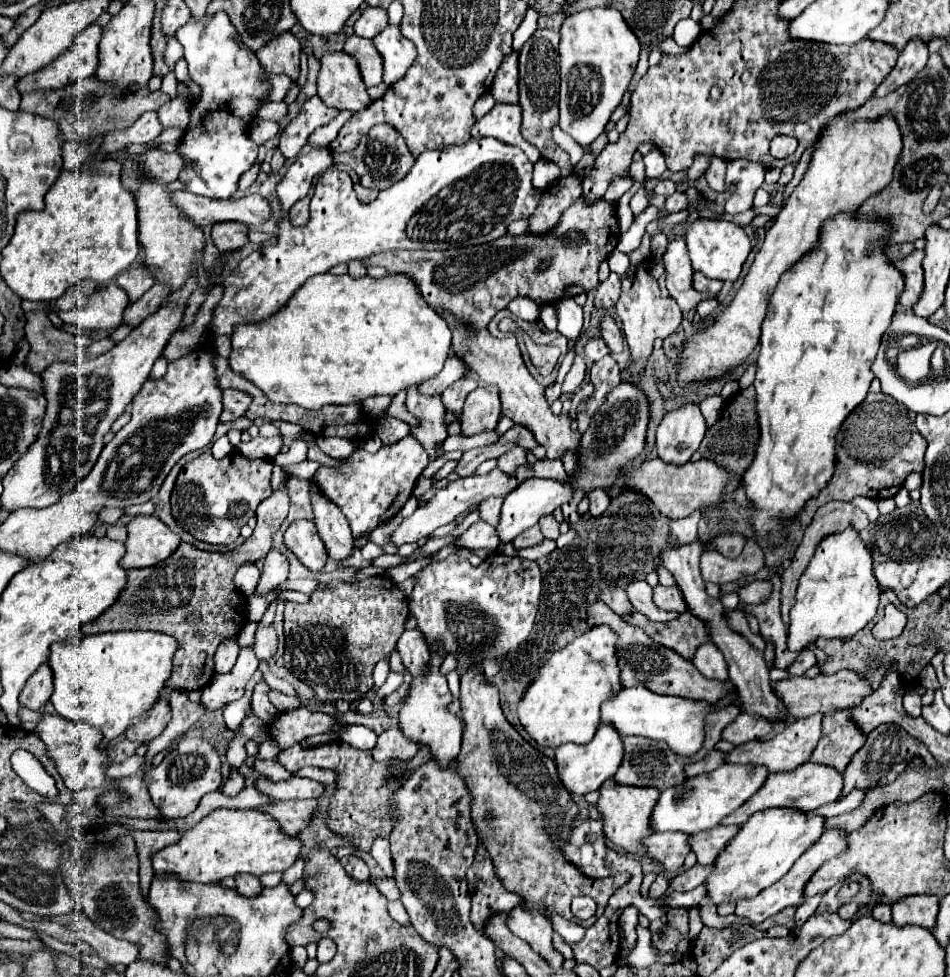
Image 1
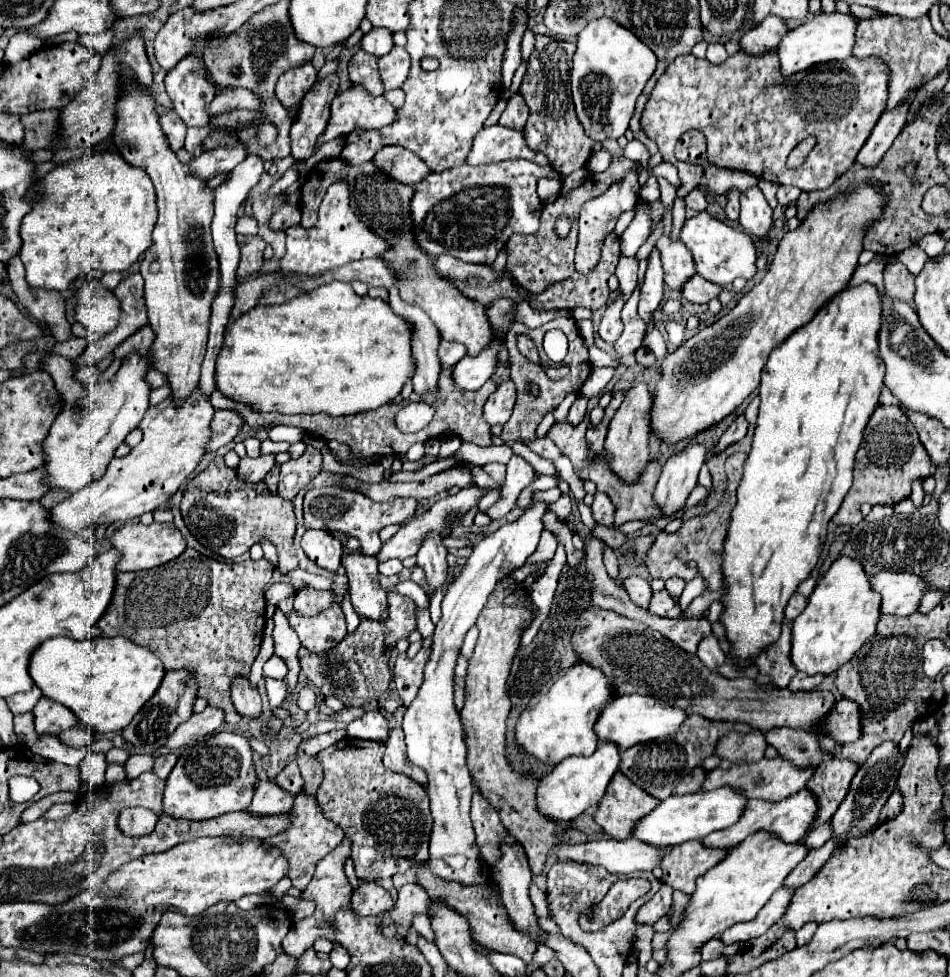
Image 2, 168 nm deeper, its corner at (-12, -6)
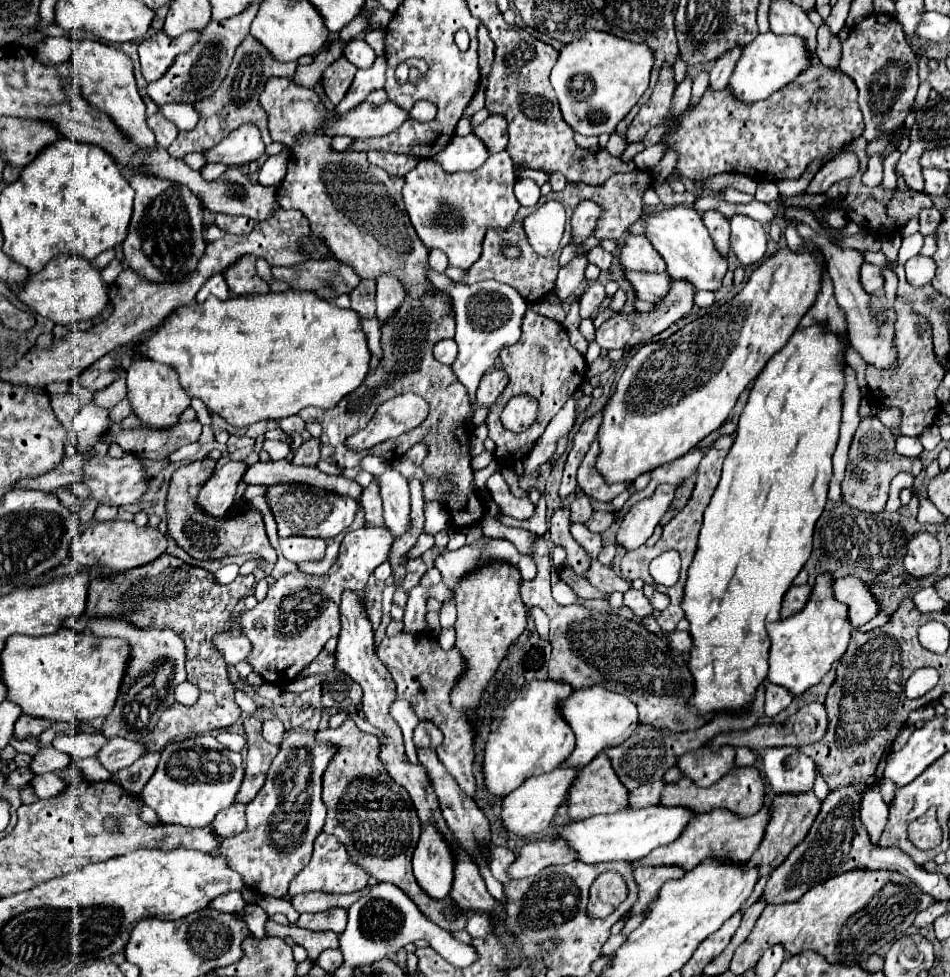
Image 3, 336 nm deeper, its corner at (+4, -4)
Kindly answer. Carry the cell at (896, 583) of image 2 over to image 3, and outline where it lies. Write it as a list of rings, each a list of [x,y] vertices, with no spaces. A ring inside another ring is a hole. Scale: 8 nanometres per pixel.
[[[840,577],[834,581],[834,595],[848,605],[852,627],[862,627],[880,613],[880,603],[870,587],[858,577]]]

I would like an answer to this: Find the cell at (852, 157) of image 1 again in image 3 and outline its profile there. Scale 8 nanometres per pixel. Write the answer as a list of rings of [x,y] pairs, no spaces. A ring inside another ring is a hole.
[[[804,241],[800,251],[790,251],[786,245],[760,263],[752,271],[744,289],[728,303],[708,311],[664,341],[642,345],[626,363],[616,393],[604,407],[598,431],[600,455],[596,459],[596,469],[604,475],[604,479],[608,479],[608,483],[632,483],[640,473],[652,471],[686,455],[698,445],[698,441],[716,431],[728,419],[740,393],[758,377],[766,361],[784,347],[804,313],[812,307],[816,295],[820,293],[824,269],[826,259],[816,245]]]

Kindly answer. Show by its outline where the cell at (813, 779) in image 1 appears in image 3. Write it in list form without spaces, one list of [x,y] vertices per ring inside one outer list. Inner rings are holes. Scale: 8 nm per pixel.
[[[764,805],[756,815],[740,817],[728,809],[714,809],[710,813],[696,815],[692,823],[686,827],[686,831],[676,839],[674,843],[668,843],[664,847],[658,847],[648,855],[648,859],[642,859],[634,865],[680,865],[686,871],[694,869],[702,859],[706,857],[722,857],[730,855],[736,863],[746,863],[752,857],[752,851],[756,851],[764,839],[764,831],[768,827],[772,815],[772,805]]]

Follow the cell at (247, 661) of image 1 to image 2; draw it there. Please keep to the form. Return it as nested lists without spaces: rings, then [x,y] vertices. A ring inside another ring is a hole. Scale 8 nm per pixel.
[[[206,707],[202,713],[194,713],[184,725],[178,725],[176,733],[168,737],[166,747],[168,749],[180,749],[196,739],[204,739],[212,735],[220,725],[224,723],[224,711],[218,711],[214,707]]]

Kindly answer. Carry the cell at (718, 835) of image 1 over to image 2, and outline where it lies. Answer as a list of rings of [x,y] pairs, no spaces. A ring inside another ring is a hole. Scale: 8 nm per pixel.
[[[686,841],[676,845],[668,857],[660,863],[662,867],[662,881],[678,889],[682,893],[692,893],[694,891],[694,881],[698,875],[704,875],[710,867],[714,867],[718,861],[726,857],[728,851],[720,849],[708,849],[700,841]]]

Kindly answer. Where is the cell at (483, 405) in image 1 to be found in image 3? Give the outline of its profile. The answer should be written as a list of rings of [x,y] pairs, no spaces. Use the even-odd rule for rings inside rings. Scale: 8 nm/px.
[[[494,369],[488,375],[484,375],[476,391],[476,409],[490,407],[498,399],[498,395],[504,391],[506,383],[508,383],[508,375],[502,369]]]

